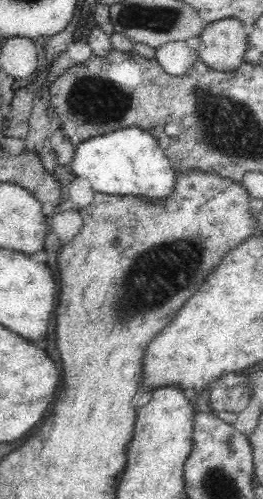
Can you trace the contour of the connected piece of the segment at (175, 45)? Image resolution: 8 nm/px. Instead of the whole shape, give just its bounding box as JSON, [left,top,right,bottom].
[155,40,198,76]

